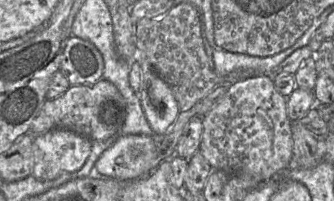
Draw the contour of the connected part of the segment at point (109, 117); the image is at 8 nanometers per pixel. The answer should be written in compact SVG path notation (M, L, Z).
M100 79L92 84L70 85L60 96L46 99L33 120L29 133L37 136L56 128L63 128L91 141L104 141L119 132L125 118L126 103L121 93L111 82Z

